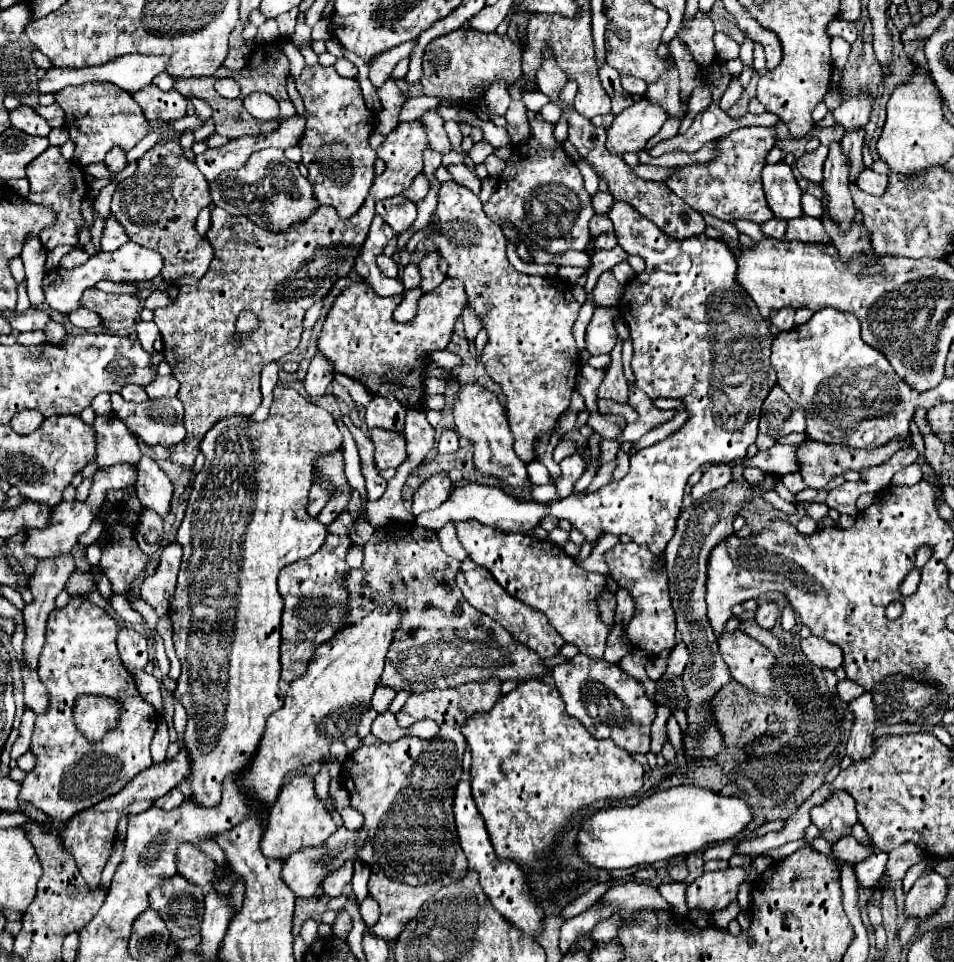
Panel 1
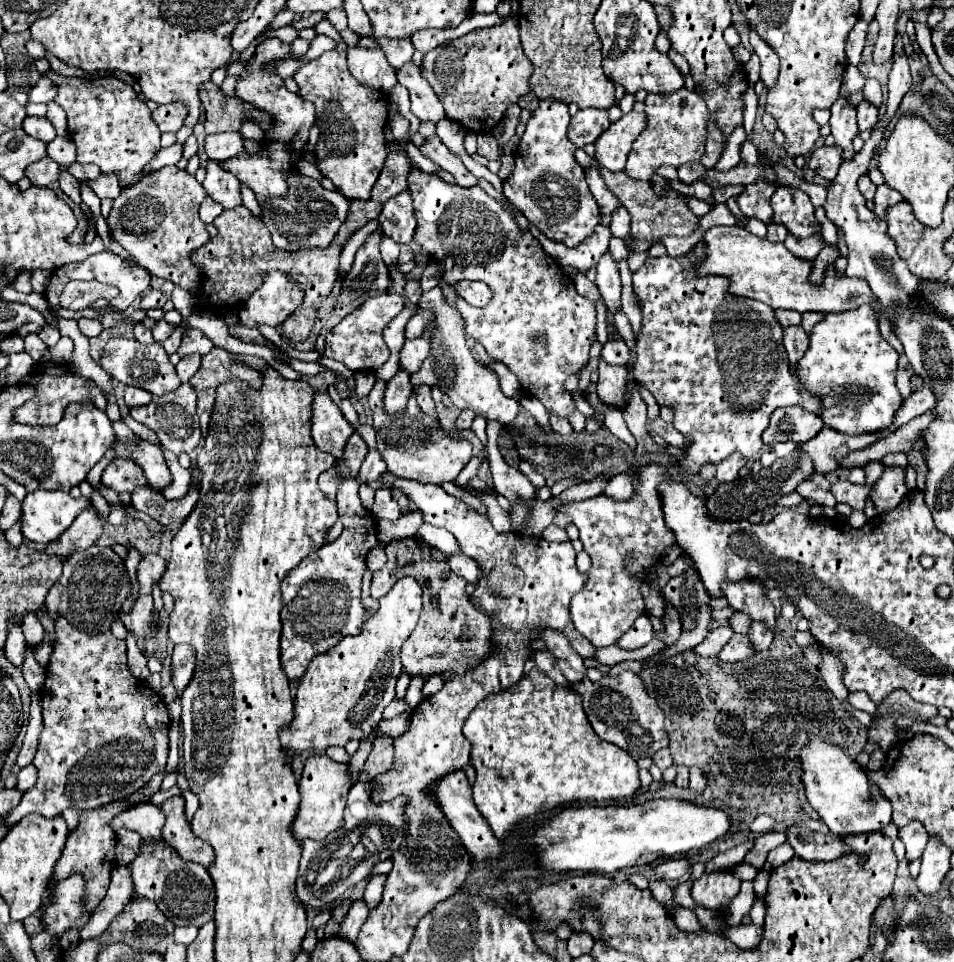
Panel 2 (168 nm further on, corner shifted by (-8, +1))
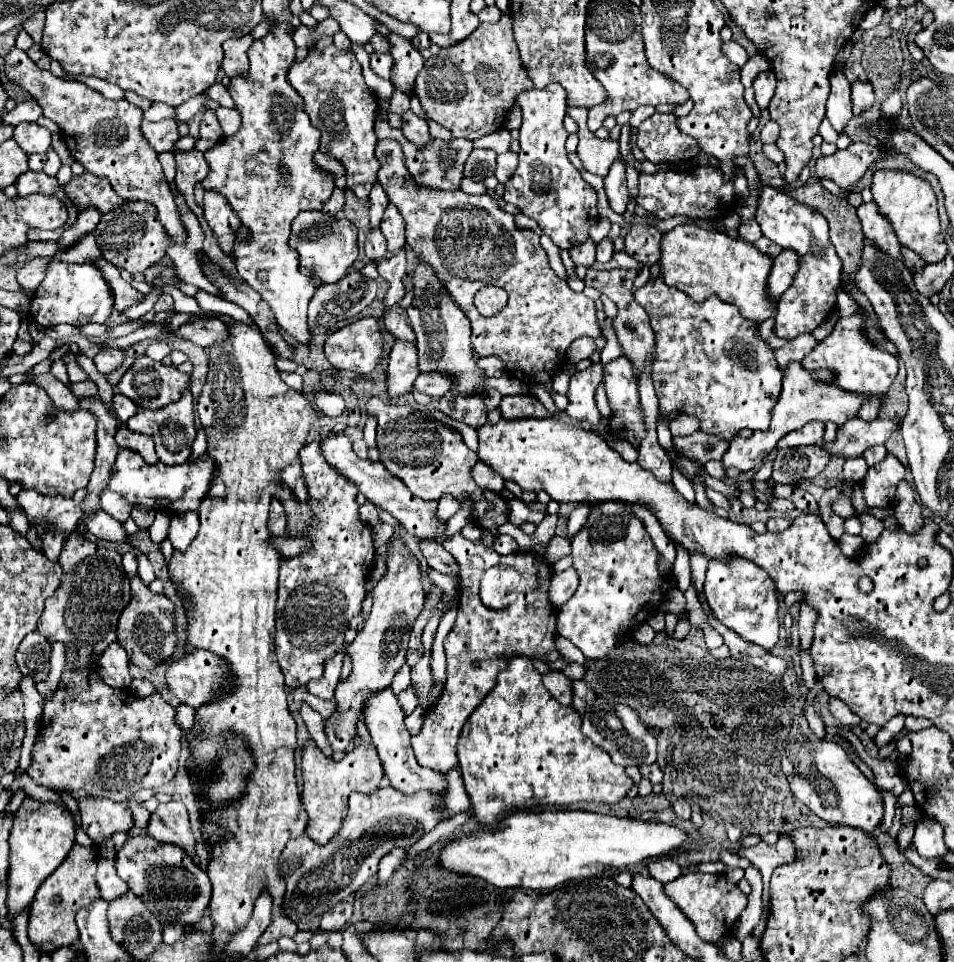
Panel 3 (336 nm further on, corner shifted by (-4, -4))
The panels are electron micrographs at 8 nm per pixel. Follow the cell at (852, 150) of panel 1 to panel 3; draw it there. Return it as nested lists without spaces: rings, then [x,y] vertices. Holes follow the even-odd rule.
[[[856,81],[852,85],[852,105],[854,105],[854,115],[862,115],[868,111],[874,103],[874,91],[870,83],[860,83]]]

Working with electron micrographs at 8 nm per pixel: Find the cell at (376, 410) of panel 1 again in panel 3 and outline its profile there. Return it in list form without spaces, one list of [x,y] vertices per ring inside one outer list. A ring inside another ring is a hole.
[[[396,341],[390,351],[388,371],[386,371],[386,387],[388,399],[400,399],[412,391],[414,379],[420,375],[416,361],[416,345],[406,341]]]

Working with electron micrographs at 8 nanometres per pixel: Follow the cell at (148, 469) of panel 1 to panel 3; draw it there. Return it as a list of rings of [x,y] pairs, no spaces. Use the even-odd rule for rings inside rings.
[[[120,427],[118,433],[116,433],[116,443],[122,449],[130,449],[134,453],[140,453],[146,465],[154,465],[158,461],[154,445],[152,445],[152,437],[144,437],[140,433],[132,433],[126,427]]]

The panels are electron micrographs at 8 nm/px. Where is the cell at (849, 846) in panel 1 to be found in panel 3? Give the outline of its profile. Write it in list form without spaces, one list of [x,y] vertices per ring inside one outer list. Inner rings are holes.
[[[782,833],[778,837],[776,845],[766,845],[764,841],[760,841],[756,847],[748,847],[748,849],[740,849],[740,845],[734,845],[732,853],[738,853],[740,857],[746,857],[754,867],[760,869],[763,881],[763,906],[769,907],[770,901],[770,875],[772,871],[780,865],[780,863],[792,863],[796,861],[796,851],[792,849],[792,839],[788,837],[788,833]]]

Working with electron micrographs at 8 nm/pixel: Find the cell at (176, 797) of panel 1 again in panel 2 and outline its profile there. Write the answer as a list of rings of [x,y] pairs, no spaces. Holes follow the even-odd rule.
[[[172,796],[160,808],[166,814],[166,824],[162,828],[164,842],[168,842],[172,848],[176,848],[184,860],[198,862],[208,868],[208,864],[212,864],[212,856],[214,856],[212,846],[204,844],[204,840],[200,840],[192,832],[190,822],[184,816],[184,798]]]

